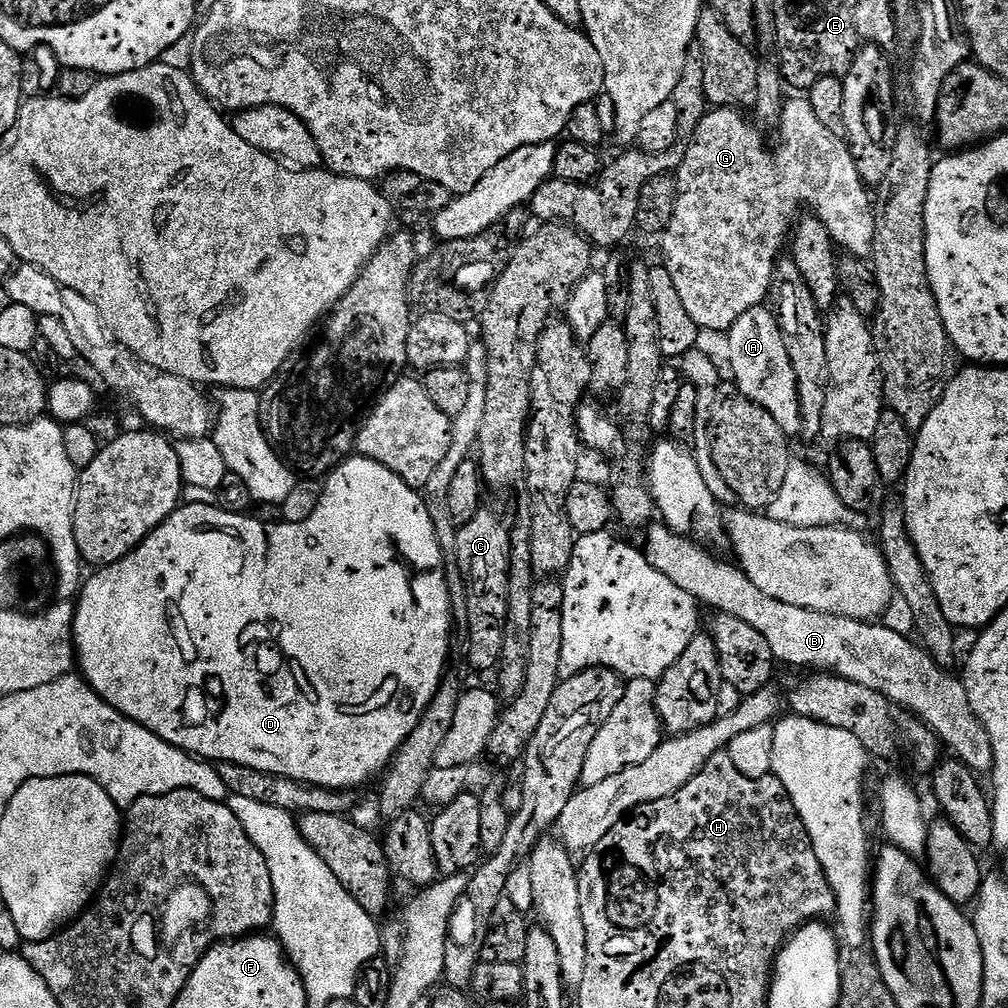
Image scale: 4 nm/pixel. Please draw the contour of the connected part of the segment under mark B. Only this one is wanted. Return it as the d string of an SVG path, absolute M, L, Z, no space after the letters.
M656 522L647 529L646 535L648 535L648 541L642 544L642 551L647 556L650 566L657 568L658 572L664 574L669 578L670 582L674 582L675 585L680 586L682 590L686 590L686 593L692 595L694 599L699 601L701 605L706 605L715 610L717 613L725 612L730 614L734 618L742 618L742 622L746 622L750 626L754 626L754 630L758 630L758 634L762 634L762 638L766 638L766 642L770 642L770 650L776 655L777 661L781 665L793 664L796 668L808 668L804 670L834 670L835 675L846 678L850 682L858 682L858 686L870 686L870 690L878 690L888 700L891 700L893 704L903 708L905 711L912 713L916 719L921 720L925 726L931 728L932 733L939 738L941 745L945 749L948 748L953 757L957 760L961 760L967 768L971 768L973 772L977 774L988 774L992 771L992 743L990 742L990 734L986 734L986 730L982 726L982 722L974 714L974 710L970 706L970 698L966 694L963 683L959 679L956 680L945 669L932 660L932 657L925 652L915 639L907 640L900 632L895 632L892 628L887 628L886 625L880 624L884 622L869 622L867 620L855 620L854 618L846 618L845 616L835 616L834 614L822 614L818 610L806 610L802 606L786 606L786 602L778 602L778 598L770 598L770 594L762 594L762 590L758 590L758 586L754 586L754 582L750 582L750 578L745 572L740 569L735 563L729 562L726 564L724 561L719 560L716 556L711 556L707 552L703 543L697 542L691 535L675 532L673 528L669 528L667 524L663 522Z

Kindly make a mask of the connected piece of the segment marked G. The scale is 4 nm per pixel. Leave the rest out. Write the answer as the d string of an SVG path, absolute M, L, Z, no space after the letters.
M800 98L800 100L785 99L784 113L780 118L778 129L780 145L773 152L764 145L765 133L749 117L748 121L740 112L743 111L737 110L732 106L716 106L705 113L693 136L692 144L689 146L682 166L679 172L675 173L678 198L674 206L674 218L670 218L670 226L662 234L662 241L664 240L664 260L662 260L662 264L663 267L670 270L670 278L674 278L674 286L678 289L678 295L681 296L682 303L686 306L686 311L690 313L690 318L694 318L694 322L700 329L705 328L706 330L725 333L734 326L734 322L738 322L738 318L742 318L742 314L746 314L746 310L761 307L767 301L764 299L767 298L768 292L770 296L774 288L776 265L782 256L780 251L783 248L785 251L786 245L789 243L794 231L794 225L801 215L802 209L800 207L803 204L808 207L805 209L811 210L827 226L832 239L836 241L837 245L857 258L871 257L872 243L876 233L874 200L865 185L864 179L858 174L858 166L854 162L851 150L848 149L847 139L841 133L827 128L814 115L814 106L810 106L807 98Z

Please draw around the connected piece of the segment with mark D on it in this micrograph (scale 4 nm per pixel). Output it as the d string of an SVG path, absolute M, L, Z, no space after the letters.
M356 454L343 460L337 468L332 469L323 481L322 487L324 493L314 510L314 514L310 514L310 518L306 518L306 522L298 522L297 524L283 522L263 524L260 520L251 520L251 515L227 512L217 508L215 504L184 504L177 507L175 512L171 512L129 556L123 556L118 562L103 565L99 570L93 571L96 573L92 577L89 575L83 581L78 599L75 601L76 617L72 623L72 642L76 645L75 663L78 665L79 675L84 677L85 682L106 703L114 706L114 710L118 710L126 718L138 722L143 728L150 730L170 746L180 748L197 758L203 758L205 761L234 762L242 766L250 766L256 771L264 771L266 774L285 776L304 785L334 789L356 790L359 789L359 784L366 783L371 776L377 775L376 777L379 777L391 764L392 757L400 749L402 742L406 742L410 730L414 730L414 726L418 726L426 706L432 701L441 680L446 675L444 667L448 664L448 651L452 648L454 621L448 583L444 577L444 555L438 546L438 536L434 534L434 522L430 522L430 512L426 510L423 495L417 489L411 488L406 482L402 482L402 478L398 478L398 474L386 470L386 466Z

